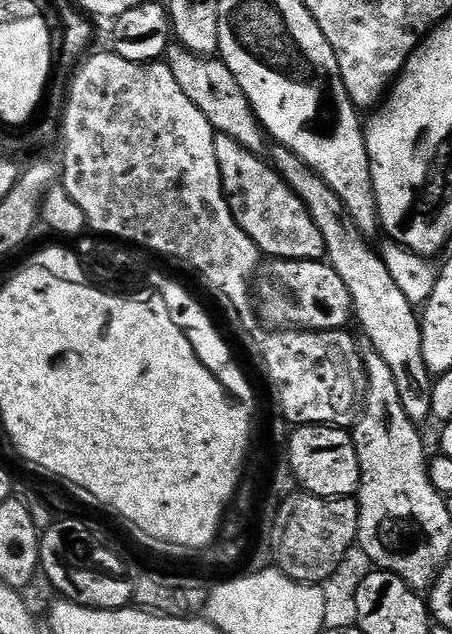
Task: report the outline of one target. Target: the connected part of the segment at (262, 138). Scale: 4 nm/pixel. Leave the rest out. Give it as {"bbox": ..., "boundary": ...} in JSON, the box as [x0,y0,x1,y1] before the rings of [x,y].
{"bbox":[167,45,267,155],"boundary":[[[173,45],[167,52],[167,62],[183,93],[187,93],[187,98],[199,108],[199,113],[203,113],[203,117],[211,121],[217,135],[231,137],[231,141],[243,145],[243,149],[247,149],[252,155],[262,154],[265,143],[267,144],[266,132],[257,122],[257,114],[251,109],[239,81],[235,81],[235,73],[231,73],[231,69],[227,69],[220,58],[202,57],[183,46]]]}

